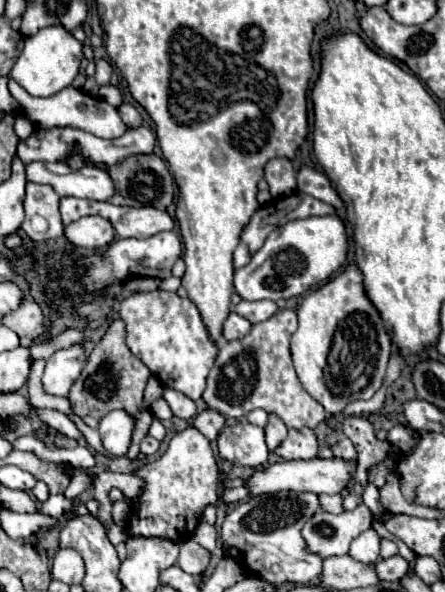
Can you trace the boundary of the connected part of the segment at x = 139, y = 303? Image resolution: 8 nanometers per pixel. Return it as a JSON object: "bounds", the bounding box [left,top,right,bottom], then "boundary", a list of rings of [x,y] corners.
{"bounds":[119,289,217,400],"boundary":[[[157,289],[135,292],[119,306],[119,316],[127,328],[129,350],[153,372],[153,376],[169,388],[175,388],[191,400],[201,398],[205,378],[215,362],[217,346],[209,338],[209,330],[201,312],[189,298],[179,298],[176,292]]]}

